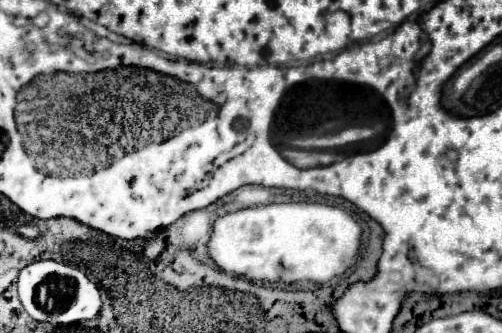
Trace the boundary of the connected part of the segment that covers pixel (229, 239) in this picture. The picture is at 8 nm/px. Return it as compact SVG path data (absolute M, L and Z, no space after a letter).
M286 202L286 204L264 204L264 206L256 206L256 208L242 208L236 212L228 212L224 216L220 216L214 226L212 226L212 236L208 240L208 256L218 264L218 268L222 268L228 274L234 274L238 278L246 278L250 282L316 282L316 284L328 284L332 278L342 276L354 262L360 250L360 238L362 238L362 226L344 210L336 208L336 206L328 206L328 204L320 204L320 202Z

